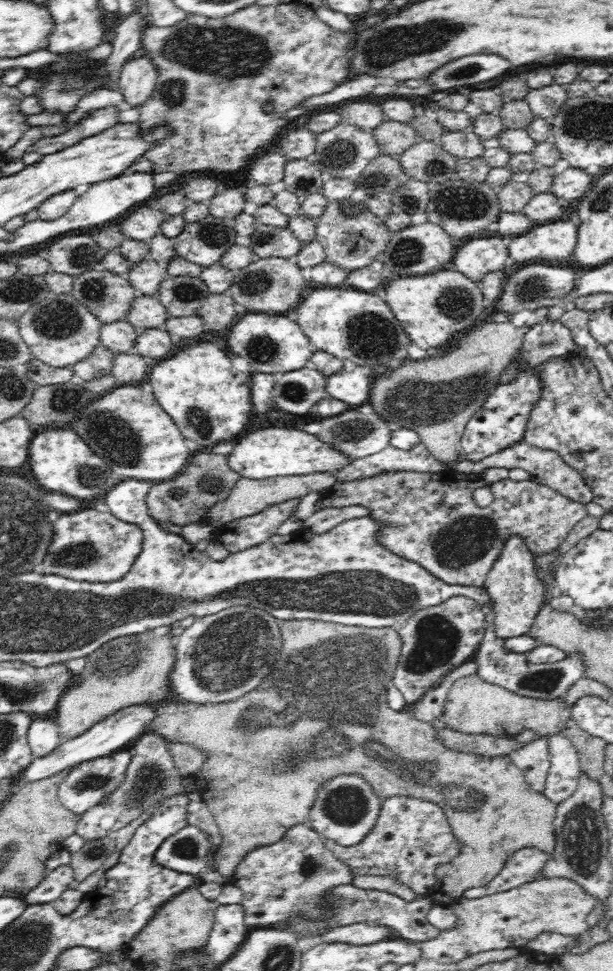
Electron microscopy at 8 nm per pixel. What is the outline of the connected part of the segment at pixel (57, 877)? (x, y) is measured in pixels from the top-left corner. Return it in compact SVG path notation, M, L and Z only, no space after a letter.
M60 866L48 871L32 890L26 894L24 900L30 904L42 904L52 902L75 882L71 866Z

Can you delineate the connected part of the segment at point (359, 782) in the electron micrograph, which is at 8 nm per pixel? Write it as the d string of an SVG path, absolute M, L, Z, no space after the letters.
M342 774L328 778L308 811L308 824L324 840L330 838L340 846L358 844L375 825L382 799L370 788L369 782L359 774Z

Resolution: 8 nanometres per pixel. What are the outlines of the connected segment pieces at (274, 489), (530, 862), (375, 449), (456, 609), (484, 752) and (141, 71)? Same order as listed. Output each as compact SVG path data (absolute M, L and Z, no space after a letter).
M314 472L314 474L302 474L300 476L276 476L263 480L253 480L242 477L234 487L228 497L223 501L214 503L208 511L208 519L201 522L202 524L210 524L212 527L218 527L220 524L227 524L234 519L239 520L245 517L263 512L265 508L272 507L273 504L293 499L296 497L304 497L310 492L323 492L326 488L331 488L337 483L335 474L328 472Z
M526 847L517 850L516 854L510 856L504 868L488 884L468 888L462 896L478 899L496 894L496 892L506 892L526 882L544 879L546 876L542 875L542 868L545 868L548 858L549 854L540 849Z
M352 409L318 422L318 428L310 427L305 429L313 431L324 444L328 444L328 446L342 454L348 454L350 459L357 460L381 452L388 447L391 439L389 424L390 422L377 416L377 413L363 414L356 409Z
M454 596L442 604L416 610L416 614L397 627L402 646L391 686L402 693L408 707L477 651L486 630L486 610L489 611L474 600Z
M451 729L438 730L439 742L449 750L470 752L480 756L506 756L514 750L520 750L524 744L510 737L498 737L491 734L467 734Z
M148 57L130 58L122 66L117 90L124 96L125 107L138 108L152 96L157 81L156 65Z

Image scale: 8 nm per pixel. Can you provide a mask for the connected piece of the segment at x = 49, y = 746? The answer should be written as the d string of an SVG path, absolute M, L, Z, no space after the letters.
M33 717L28 730L28 742L34 757L47 755L60 744L60 730L52 717Z

